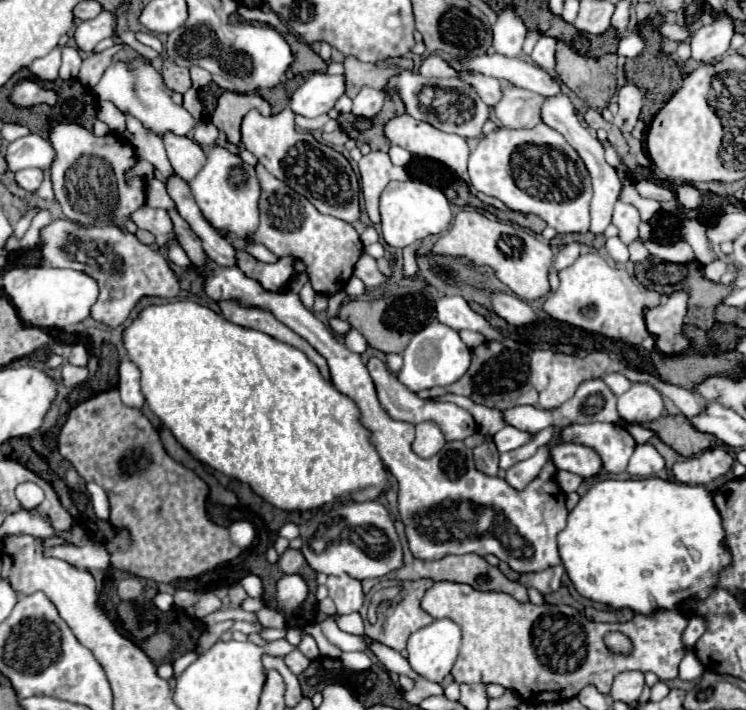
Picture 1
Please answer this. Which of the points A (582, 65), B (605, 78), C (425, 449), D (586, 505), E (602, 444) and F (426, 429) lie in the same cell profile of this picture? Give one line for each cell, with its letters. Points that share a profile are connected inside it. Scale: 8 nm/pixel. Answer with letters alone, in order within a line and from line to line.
A B
C F
D
E

